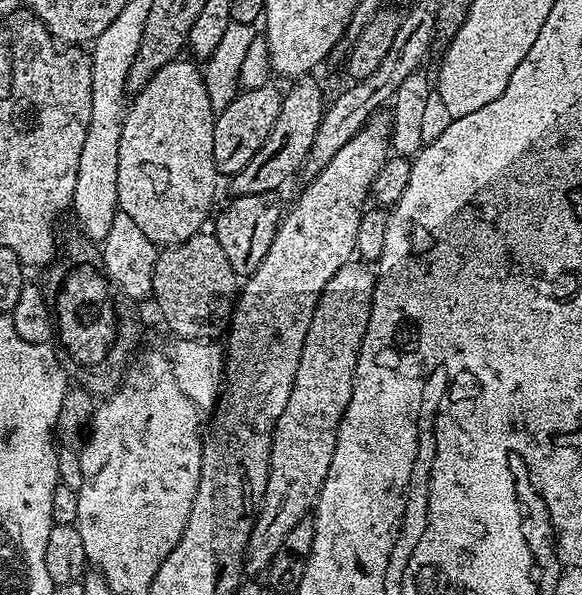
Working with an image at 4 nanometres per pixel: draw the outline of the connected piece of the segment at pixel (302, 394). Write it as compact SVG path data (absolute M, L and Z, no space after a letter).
M353 258L326 282L326 290L322 290L322 298L318 298L314 318L310 318L310 330L306 330L294 390L290 390L286 410L282 410L272 430L266 494L244 551L245 573L267 573L286 534L305 520L320 497L330 470L330 458L334 458L340 423L350 402L352 384L356 381L356 363L370 322L376 273L371 263Z

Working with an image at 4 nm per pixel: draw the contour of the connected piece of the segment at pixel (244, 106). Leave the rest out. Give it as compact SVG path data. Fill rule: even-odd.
M276 86L259 88L258 90L241 91L221 112L216 113L214 122L214 166L221 177L231 178L242 171L246 162L258 154L262 142L266 142L266 134L274 126L274 118L278 118L281 89Z

